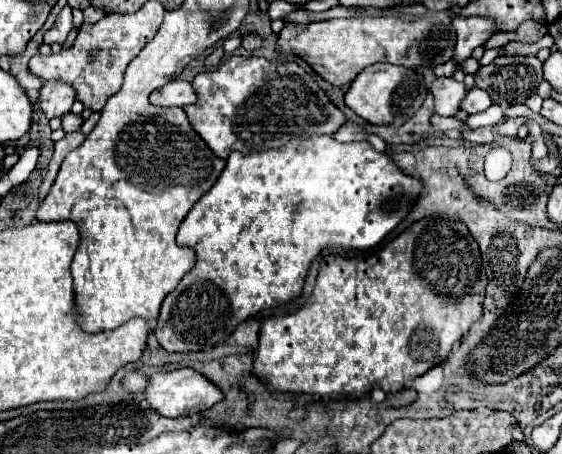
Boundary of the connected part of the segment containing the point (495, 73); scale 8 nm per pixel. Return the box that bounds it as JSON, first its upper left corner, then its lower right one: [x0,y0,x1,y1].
[475,56,543,104]

